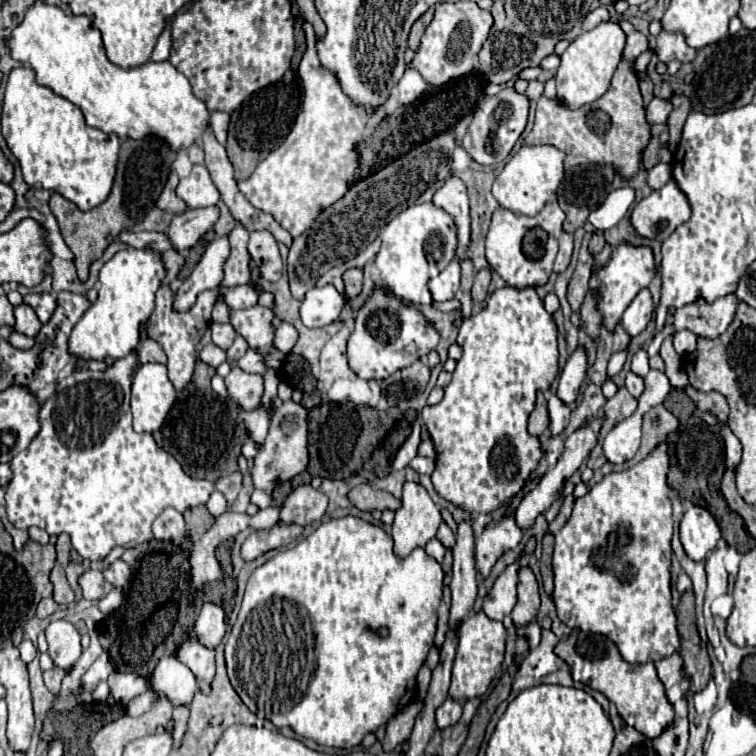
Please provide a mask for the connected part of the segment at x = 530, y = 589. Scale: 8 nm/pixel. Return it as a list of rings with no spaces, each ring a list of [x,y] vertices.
[[[529,567],[519,569],[519,585],[517,585],[517,605],[511,611],[513,623],[527,625],[537,617],[539,611],[539,589],[535,575]]]

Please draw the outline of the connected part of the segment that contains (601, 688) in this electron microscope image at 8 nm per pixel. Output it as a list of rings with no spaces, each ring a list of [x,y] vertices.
[[[579,631],[577,635],[569,635],[567,639],[559,641],[555,647],[555,655],[561,657],[569,667],[573,679],[585,683],[599,693],[603,693],[615,707],[621,719],[641,731],[647,737],[659,737],[661,731],[673,721],[673,707],[665,697],[665,689],[657,677],[655,665],[645,663],[645,665],[631,665],[623,661],[619,655],[617,647],[613,641],[609,641],[603,635],[595,633],[583,633]]]

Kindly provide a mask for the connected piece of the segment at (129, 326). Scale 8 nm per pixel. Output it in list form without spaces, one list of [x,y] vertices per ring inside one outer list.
[[[127,247],[117,251],[99,271],[99,297],[85,311],[69,337],[69,351],[73,357],[125,357],[139,343],[139,323],[149,319],[155,307],[155,293],[165,279],[163,255],[151,247]]]

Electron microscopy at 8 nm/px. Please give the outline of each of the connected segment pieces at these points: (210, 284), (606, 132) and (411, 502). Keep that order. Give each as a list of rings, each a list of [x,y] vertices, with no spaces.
[[[217,237],[215,241],[211,241],[207,245],[201,261],[193,269],[193,273],[175,291],[173,309],[187,311],[189,307],[193,307],[193,303],[201,291],[217,287],[223,279],[223,263],[227,257],[229,257],[227,237]]]
[[[625,51],[623,53],[623,67],[619,67],[615,71],[609,91],[603,97],[599,97],[597,101],[593,101],[591,105],[583,105],[577,111],[565,109],[555,99],[541,97],[539,103],[537,103],[535,125],[533,125],[533,131],[525,137],[525,145],[543,145],[543,143],[555,145],[559,151],[563,151],[567,155],[569,165],[613,165],[613,169],[619,175],[625,175],[625,177],[637,175],[639,169],[641,169],[643,151],[647,149],[649,139],[651,139],[651,125],[645,119],[643,97],[641,97],[641,91],[639,91],[639,79],[633,73],[631,61],[633,61],[633,53]]]
[[[405,483],[401,509],[393,521],[393,551],[399,559],[405,559],[413,549],[425,547],[441,525],[439,507],[431,501],[427,491],[419,483]]]

